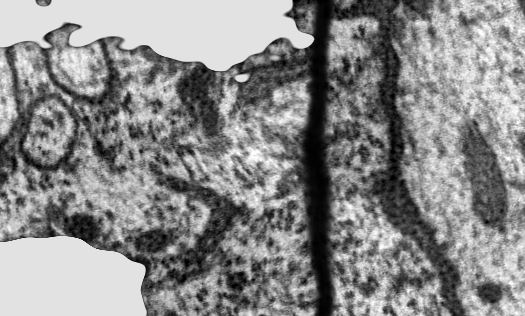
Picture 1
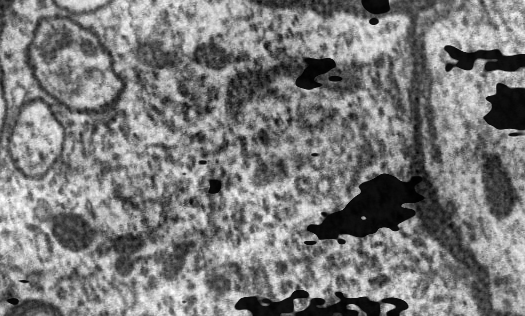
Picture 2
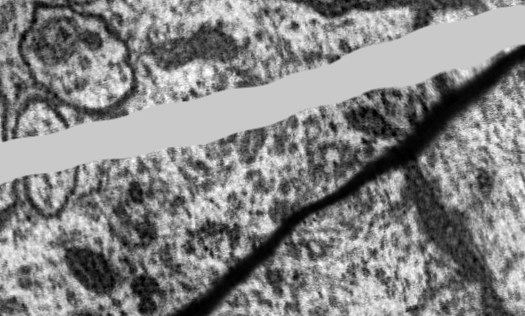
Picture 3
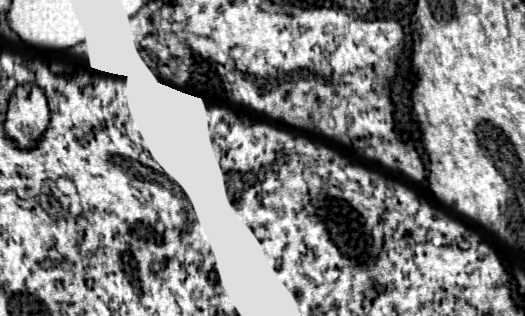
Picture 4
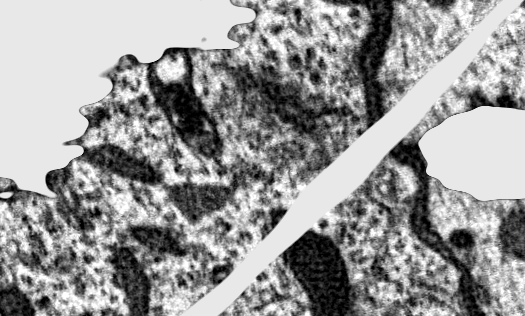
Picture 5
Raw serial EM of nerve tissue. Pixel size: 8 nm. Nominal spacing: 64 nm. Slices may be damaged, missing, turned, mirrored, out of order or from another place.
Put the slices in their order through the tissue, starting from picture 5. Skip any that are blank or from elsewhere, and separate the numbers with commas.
5, 4, 1, 2, 3

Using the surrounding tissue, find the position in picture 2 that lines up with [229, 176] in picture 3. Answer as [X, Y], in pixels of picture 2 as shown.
[210, 140]

